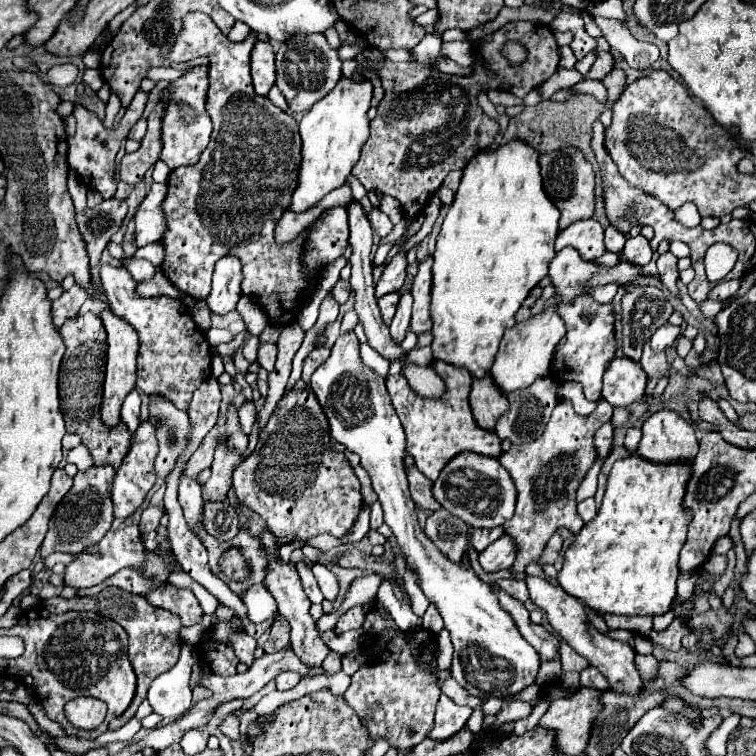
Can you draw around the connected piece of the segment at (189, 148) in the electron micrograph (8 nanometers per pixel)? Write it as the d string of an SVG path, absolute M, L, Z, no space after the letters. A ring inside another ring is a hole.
M195 66L189 72L185 72L181 78L171 82L169 88L161 92L159 102L165 102L163 106L163 126L161 126L161 160L171 168L179 168L185 164L197 164L203 150L209 144L211 136L211 118L205 112L205 96L209 88L209 70L207 66Z

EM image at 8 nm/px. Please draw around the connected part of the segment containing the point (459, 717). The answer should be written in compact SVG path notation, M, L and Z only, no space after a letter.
M441 694L439 704L437 704L437 714L435 714L435 726L429 734L429 738L445 740L445 738L453 736L455 732L459 732L465 726L471 712L473 710L469 706L459 706L449 696Z

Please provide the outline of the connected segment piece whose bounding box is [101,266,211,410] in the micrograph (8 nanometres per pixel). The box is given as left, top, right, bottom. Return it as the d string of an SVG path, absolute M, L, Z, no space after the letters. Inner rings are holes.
M101 266L101 280L109 298L111 310L125 318L137 332L141 340L139 358L137 358L137 388L145 394L165 394L177 408L187 410L193 392L199 388L203 380L211 374L211 346L207 342L205 332L193 322L193 316L189 308L175 298L169 296L157 296L157 298L141 298L137 294L137 280L125 270L125 268L113 268L113 266Z

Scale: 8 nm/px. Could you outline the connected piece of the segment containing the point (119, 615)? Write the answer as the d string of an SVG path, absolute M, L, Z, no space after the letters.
M107 588L107 592L101 592L97 596L75 596L71 600L67 598L61 598L61 596L55 596L55 598L49 598L45 600L43 604L47 610L51 610L53 614L63 614L63 612L69 612L69 610L95 610L111 620L115 620L117 624L121 624L125 628L125 632L129 634L129 662L137 674L137 690L135 690L135 696L133 696L133 702L129 704L129 710L125 714L121 714L121 718L115 718L111 724L109 724L109 730L119 730L123 724L127 724L135 712L137 712L137 706L145 700L147 696L147 690L151 686L151 682L171 670L181 654L181 636L179 636L179 630L183 628L181 624L181 618L177 618L177 614L171 614L169 610L161 610L157 606L153 606L145 596L139 596L139 594L125 594L125 590L117 590L117 588Z

